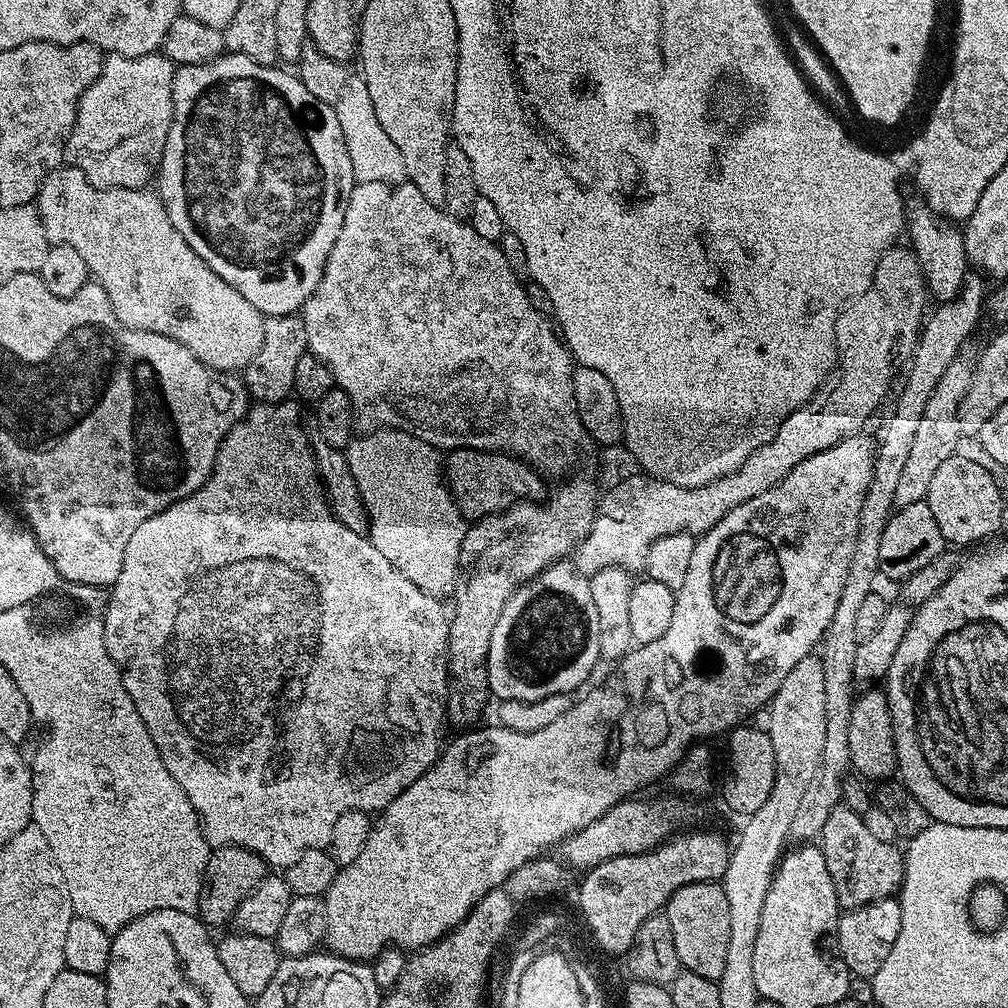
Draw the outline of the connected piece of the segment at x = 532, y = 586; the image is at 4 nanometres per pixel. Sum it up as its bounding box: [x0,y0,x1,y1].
[488,562,602,702]

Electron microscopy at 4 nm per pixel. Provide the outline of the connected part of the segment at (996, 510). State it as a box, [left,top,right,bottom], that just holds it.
[926,455,1004,545]

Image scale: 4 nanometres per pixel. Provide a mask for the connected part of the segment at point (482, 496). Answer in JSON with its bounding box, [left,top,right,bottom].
[446,448,545,518]

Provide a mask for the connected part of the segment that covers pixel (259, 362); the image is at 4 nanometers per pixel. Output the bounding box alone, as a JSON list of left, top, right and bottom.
[242,312,309,404]

